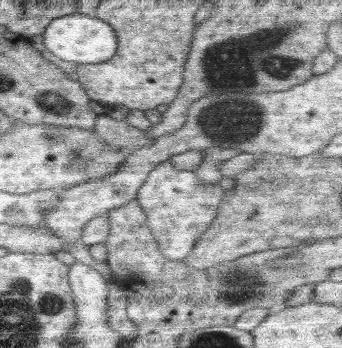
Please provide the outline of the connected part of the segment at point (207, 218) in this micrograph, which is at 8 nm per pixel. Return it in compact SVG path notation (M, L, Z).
M168 159L151 169L138 189L136 200L144 209L148 226L162 250L162 256L166 260L182 260L215 219L223 195L220 185L201 185L195 171L176 168Z

